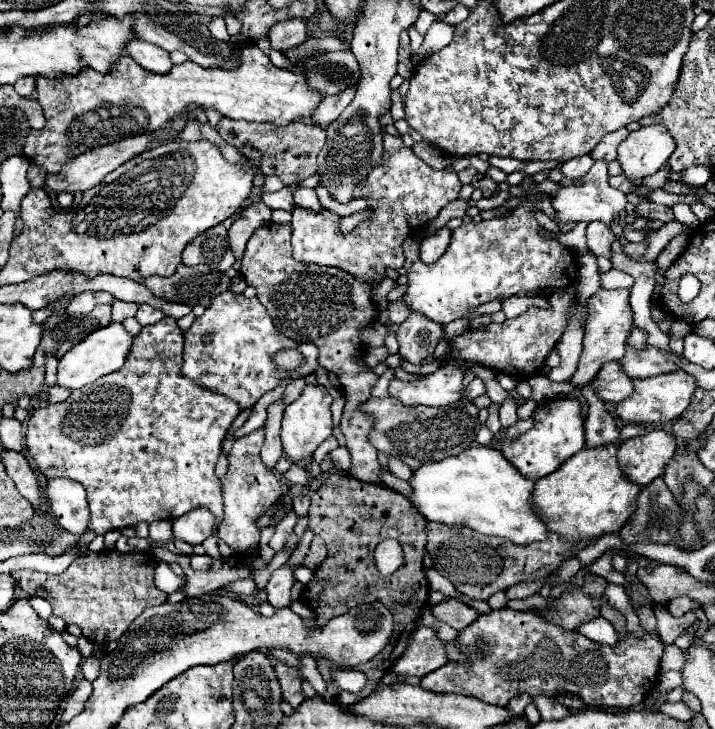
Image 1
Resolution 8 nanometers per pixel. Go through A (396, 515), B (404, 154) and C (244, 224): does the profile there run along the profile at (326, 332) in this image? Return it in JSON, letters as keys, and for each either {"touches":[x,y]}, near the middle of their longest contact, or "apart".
{"A":{"touches":[364,482]},"B":{"touches":[324,265]},"C":{"touches":[251,236]}}

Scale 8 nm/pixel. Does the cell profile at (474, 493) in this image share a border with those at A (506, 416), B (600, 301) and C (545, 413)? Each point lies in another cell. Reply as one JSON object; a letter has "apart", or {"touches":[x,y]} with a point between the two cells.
{"A":"apart","B":"apart","C":{"touches":[513,464]}}

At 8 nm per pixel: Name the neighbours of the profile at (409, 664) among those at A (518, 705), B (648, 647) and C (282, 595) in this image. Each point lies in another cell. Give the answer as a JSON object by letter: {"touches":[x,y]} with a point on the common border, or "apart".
{"A":"apart","B":{"touches":[435,669]},"C":"apart"}

